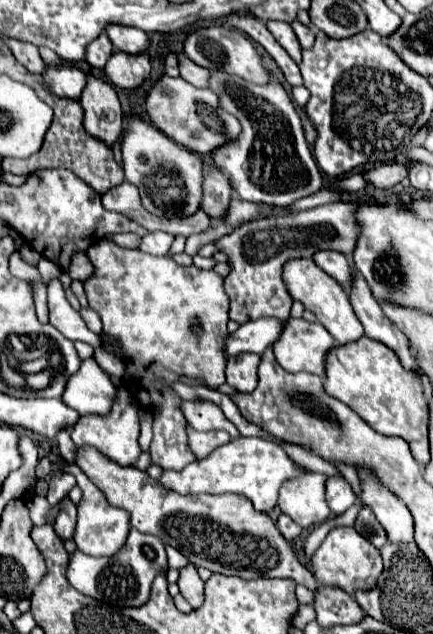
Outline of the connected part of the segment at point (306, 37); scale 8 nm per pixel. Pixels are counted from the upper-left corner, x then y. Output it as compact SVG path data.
M294 21L292 23L292 29L294 29L294 33L296 33L296 37L298 37L300 45L302 45L302 49L312 47L312 43L314 43L314 31L310 27L302 25L300 21Z

